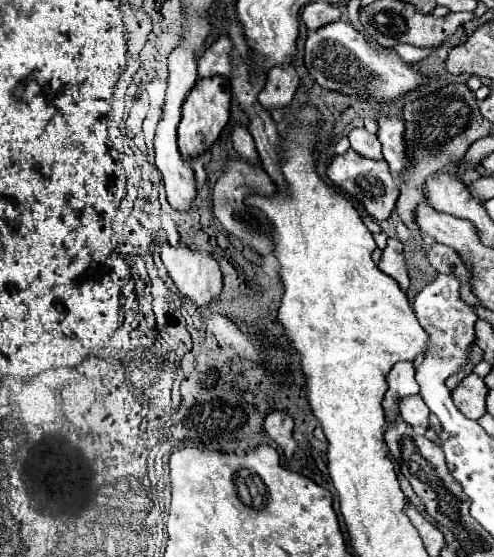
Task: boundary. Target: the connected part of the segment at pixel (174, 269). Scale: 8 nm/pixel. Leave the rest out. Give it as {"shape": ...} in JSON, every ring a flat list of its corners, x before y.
{"shape":[[163,244,161,246,161,260,163,260,163,266,167,268,169,278,177,286,177,292,183,294,185,298,193,300,195,306,201,312,217,302,223,286,221,286,219,264,217,264,217,260,211,254,199,252,199,250,189,250,187,246,169,246,169,244]]}

